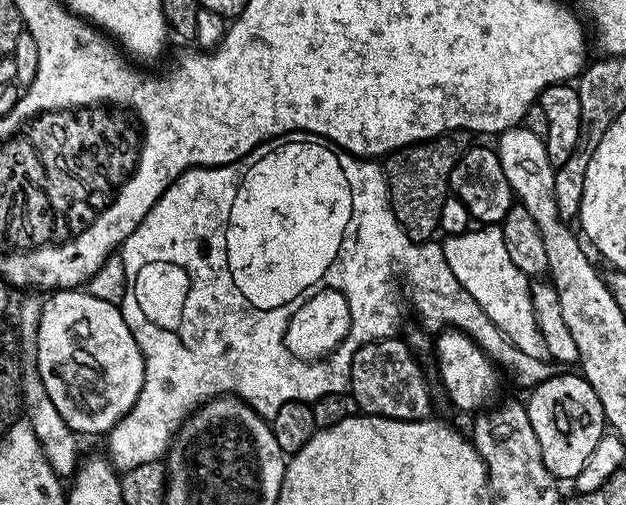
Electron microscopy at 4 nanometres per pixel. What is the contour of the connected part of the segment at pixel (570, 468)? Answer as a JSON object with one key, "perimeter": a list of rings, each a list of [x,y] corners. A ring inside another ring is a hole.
{"perimeter":[[[558,372],[541,386],[535,387],[526,398],[530,424],[538,444],[542,448],[542,460],[546,468],[558,480],[575,480],[586,464],[594,444],[606,432],[604,409],[590,384],[579,373]]]}

